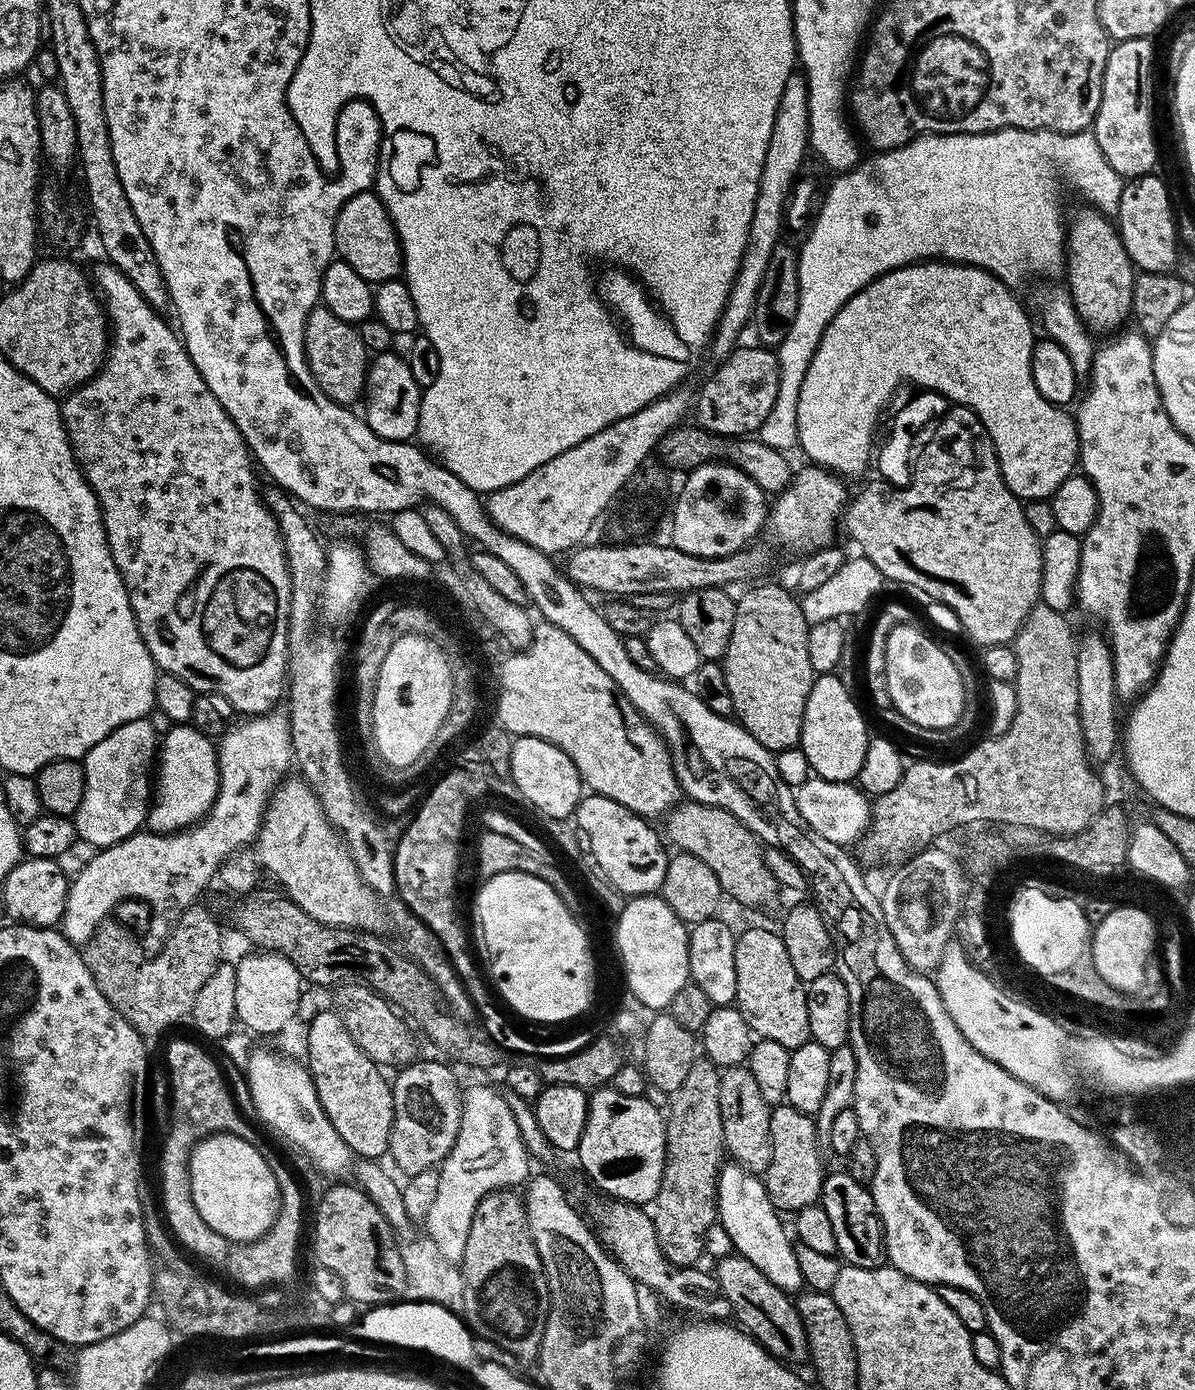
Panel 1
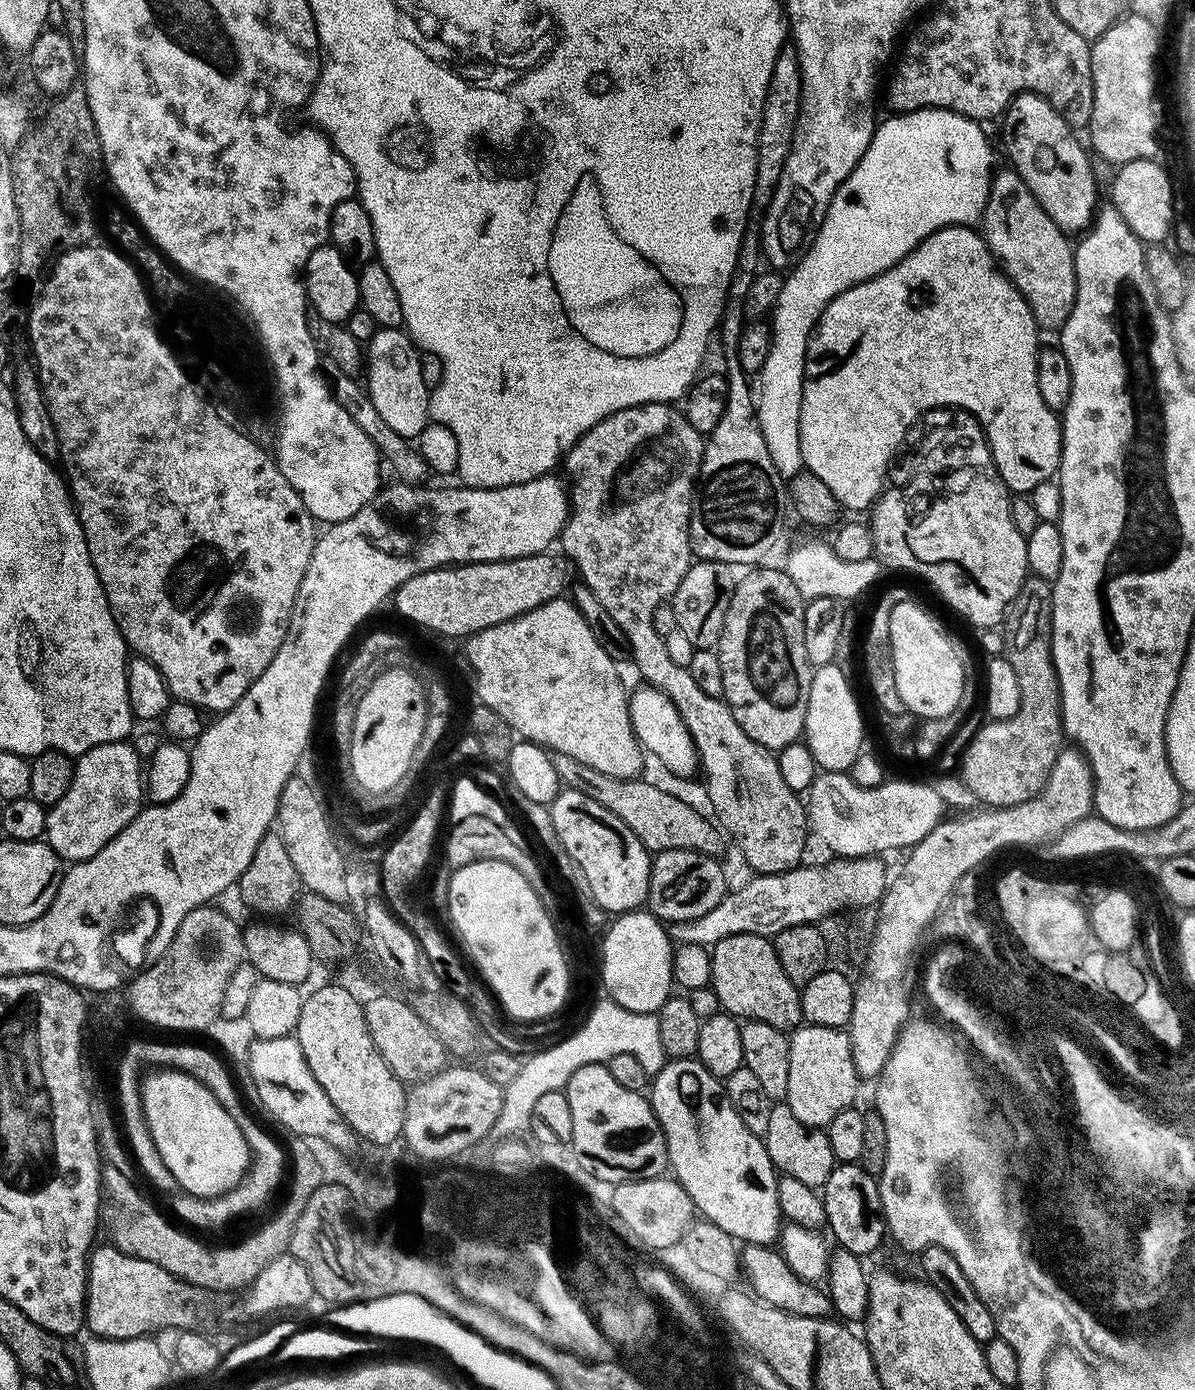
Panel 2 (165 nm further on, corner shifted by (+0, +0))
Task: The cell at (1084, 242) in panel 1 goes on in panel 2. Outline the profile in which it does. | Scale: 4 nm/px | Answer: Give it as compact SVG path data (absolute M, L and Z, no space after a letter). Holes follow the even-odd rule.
M1023 92L1015 96L1008 107L1008 111L1002 117L1002 123L1004 123L1004 148L1008 151L1009 158L1012 159L1010 161L1011 167L1026 182L1030 194L1034 194L1034 198L1038 198L1042 210L1046 210L1046 214L1050 214L1050 218L1054 218L1054 222L1065 234L1073 234L1072 232L1076 232L1075 234L1083 233L1091 225L1098 211L1098 203L1096 204L1096 172L1092 169L1093 157L1090 155L1089 149L1085 145L1085 149L1080 145L1080 140L1076 137L1079 135L1074 131L1072 125L1066 122L1064 115L1045 96L1039 96L1036 92Z

